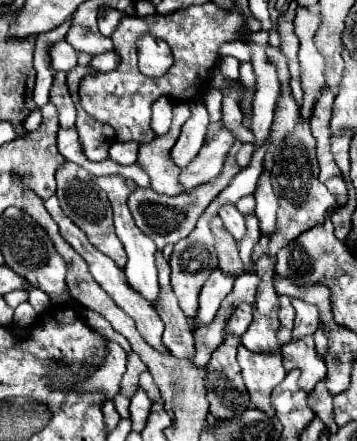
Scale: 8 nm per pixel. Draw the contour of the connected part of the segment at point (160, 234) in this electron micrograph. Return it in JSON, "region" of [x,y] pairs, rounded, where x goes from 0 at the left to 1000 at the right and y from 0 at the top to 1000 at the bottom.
{"region":[[[661,322],[661,327],[644,336],[644,345],[639,345],[639,354],[633,354],[633,367],[627,367],[622,395],[616,395],[605,408],[543,426],[538,440],[504,440],[504,444],[482,444],[482,449],[476,449],[476,444],[437,440],[426,426],[392,426],[392,422],[381,422],[381,431],[359,444],[359,472],[364,472],[370,490],[375,490],[381,512],[387,512],[415,540],[426,540],[426,544],[437,549],[437,562],[443,562],[443,567],[454,567],[465,553],[493,553],[499,544],[521,540],[521,535],[543,522],[549,499],[560,494],[560,485],[571,481],[571,472],[577,472],[577,467],[650,413],[650,404],[672,390],[672,376],[667,376],[667,367],[661,367],[661,345],[672,340],[672,327],[678,327],[678,322]]]}

